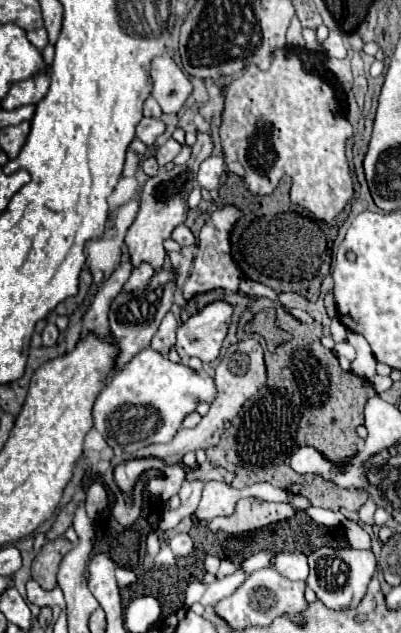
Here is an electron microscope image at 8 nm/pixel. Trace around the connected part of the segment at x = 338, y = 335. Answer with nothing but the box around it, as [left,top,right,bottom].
[330,316,347,343]

